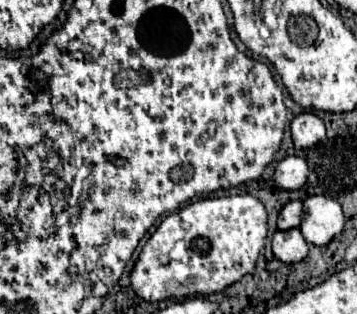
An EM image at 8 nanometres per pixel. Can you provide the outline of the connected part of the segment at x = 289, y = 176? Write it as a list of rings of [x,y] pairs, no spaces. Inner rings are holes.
[[[286,156],[284,160],[278,162],[272,180],[280,190],[298,190],[304,186],[306,176],[308,176],[306,160],[298,156]]]

